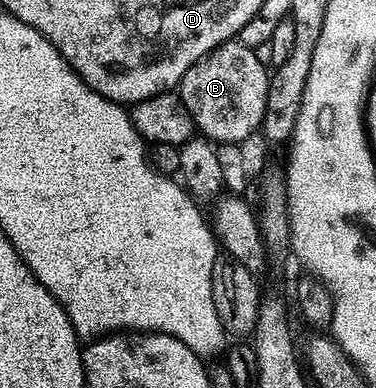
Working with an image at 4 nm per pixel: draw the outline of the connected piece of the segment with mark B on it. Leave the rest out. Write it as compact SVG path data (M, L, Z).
M237 40L222 42L215 50L204 55L199 62L192 64L192 68L188 68L188 72L184 72L182 81L176 87L176 93L181 98L184 108L188 108L195 127L215 143L241 143L262 125L262 117L268 100L270 74L267 63L263 59L262 63L257 56L258 54L253 49L245 47Z

